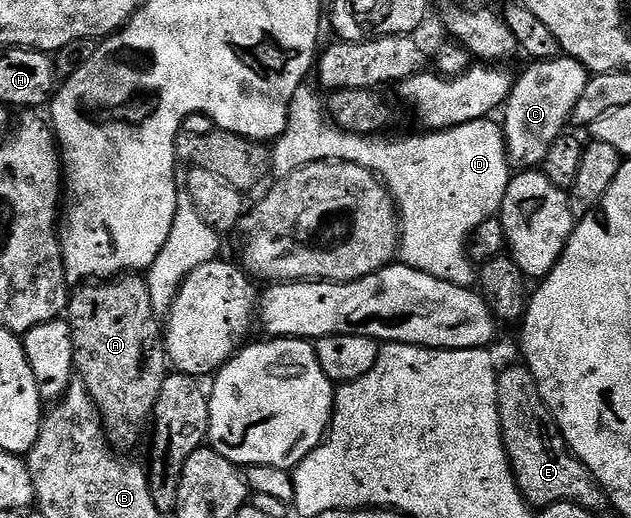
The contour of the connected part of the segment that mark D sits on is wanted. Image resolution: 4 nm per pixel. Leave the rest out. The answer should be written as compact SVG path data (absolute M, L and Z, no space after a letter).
M304 84L297 88L297 92L293 92L285 132L280 138L275 139L270 151L270 169L274 173L276 170L276 175L282 176L314 162L348 162L373 172L387 187L397 207L398 261L429 276L437 276L437 280L470 287L473 282L473 263L467 256L467 239L471 237L475 227L480 226L487 218L496 217L502 211L507 185L513 177L513 166L507 156L502 125L491 118L482 118L448 130L423 132L420 133L420 138L383 138L387 136L347 134L344 130L332 126L325 117L324 99L319 99L315 95L316 87L312 86Z

